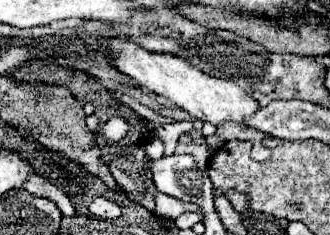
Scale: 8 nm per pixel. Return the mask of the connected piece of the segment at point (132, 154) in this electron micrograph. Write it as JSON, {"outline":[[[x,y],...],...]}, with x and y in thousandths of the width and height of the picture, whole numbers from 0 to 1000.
{"outline":[[[412,613],[333,689],[333,732],[394,851],[467,894],[470,796],[464,770],[442,753],[433,698],[436,621]]]}

